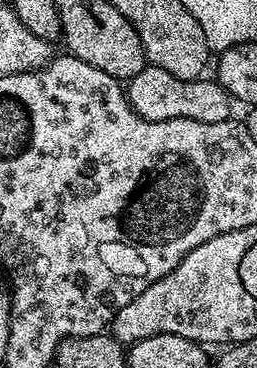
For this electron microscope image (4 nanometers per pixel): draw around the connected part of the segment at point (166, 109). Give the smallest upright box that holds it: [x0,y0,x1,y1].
[125,64,232,122]

